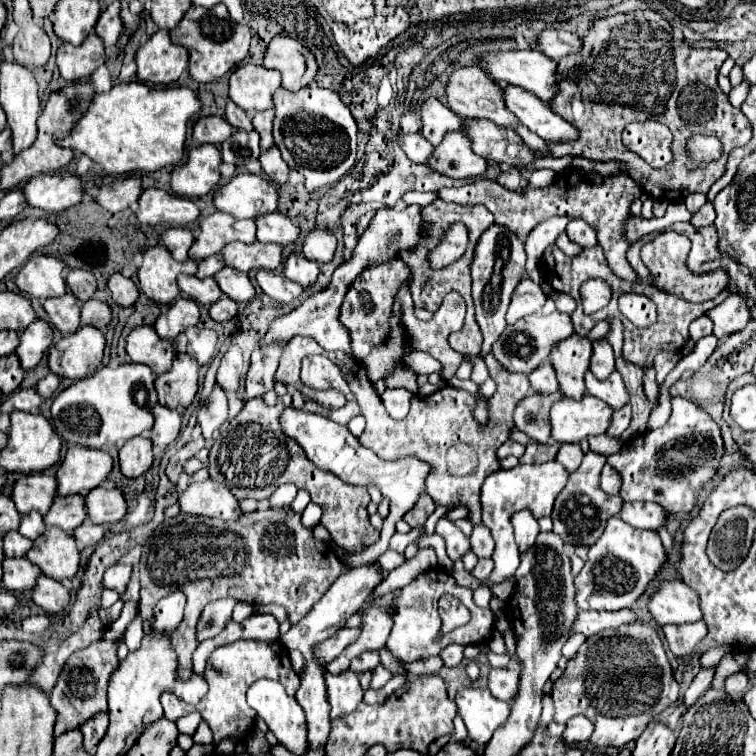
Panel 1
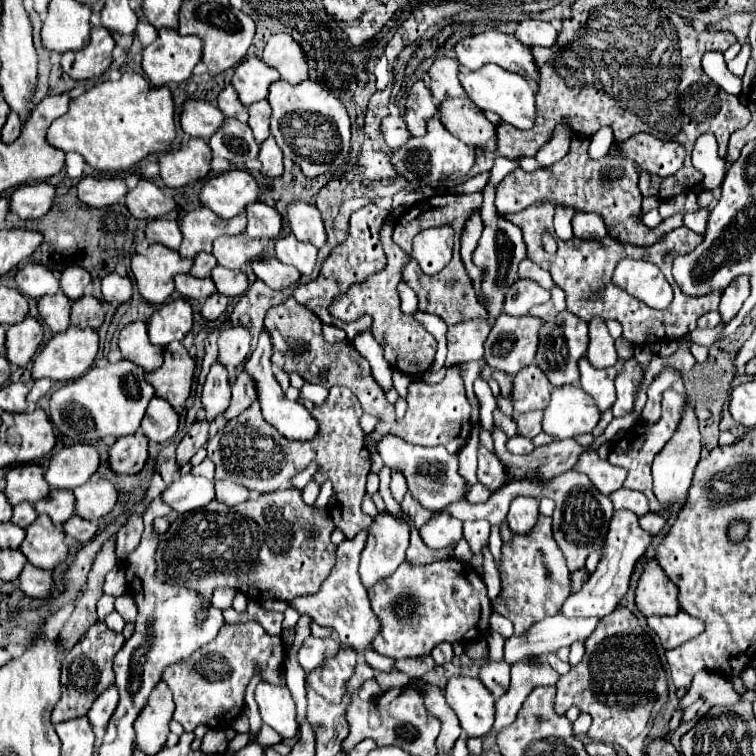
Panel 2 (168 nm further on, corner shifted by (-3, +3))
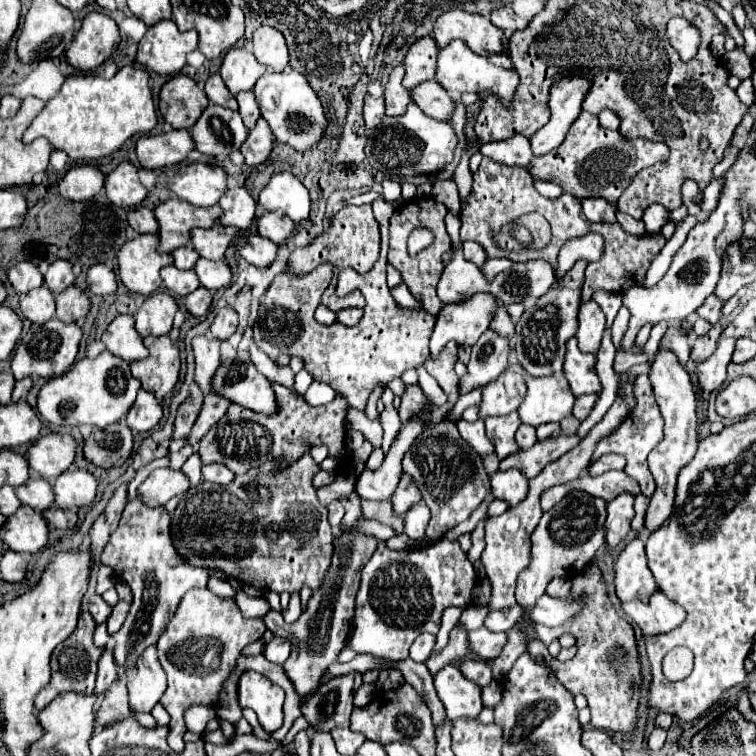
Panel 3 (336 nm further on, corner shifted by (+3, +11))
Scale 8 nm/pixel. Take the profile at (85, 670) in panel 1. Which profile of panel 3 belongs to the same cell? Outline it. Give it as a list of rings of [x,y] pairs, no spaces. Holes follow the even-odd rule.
[[[81,613],[79,615],[79,623],[75,627],[75,631],[71,633],[71,637],[67,641],[63,641],[51,657],[51,681],[49,685],[37,695],[35,699],[35,709],[41,711],[45,709],[45,705],[49,705],[59,693],[87,693],[91,695],[95,689],[95,677],[97,677],[97,661],[101,657],[101,653],[105,651],[103,647],[95,647],[93,643],[93,633],[95,633],[97,623],[93,621],[91,613]]]

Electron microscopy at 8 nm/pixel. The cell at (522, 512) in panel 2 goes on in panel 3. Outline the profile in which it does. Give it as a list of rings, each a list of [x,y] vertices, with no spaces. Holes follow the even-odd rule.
[[[519,469],[497,471],[491,477],[491,491],[495,499],[505,501],[509,507],[517,505],[527,495],[527,479]]]

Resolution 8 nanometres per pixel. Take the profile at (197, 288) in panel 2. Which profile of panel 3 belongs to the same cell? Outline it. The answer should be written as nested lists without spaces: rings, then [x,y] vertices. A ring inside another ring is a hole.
[[[167,265],[165,269],[161,269],[161,279],[171,293],[181,297],[193,293],[199,287],[199,279],[193,271],[181,271],[175,265]]]

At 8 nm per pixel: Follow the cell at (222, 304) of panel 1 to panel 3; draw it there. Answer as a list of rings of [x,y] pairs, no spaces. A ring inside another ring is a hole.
[[[203,285],[197,287],[193,293],[189,293],[187,299],[185,299],[185,307],[187,307],[187,311],[189,311],[191,315],[195,315],[195,317],[203,317],[203,315],[207,315],[211,303],[213,303],[213,295],[211,295],[211,291],[205,289]]]

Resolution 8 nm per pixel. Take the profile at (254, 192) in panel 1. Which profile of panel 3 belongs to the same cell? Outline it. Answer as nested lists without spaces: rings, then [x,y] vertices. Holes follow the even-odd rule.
[[[187,163],[169,179],[169,189],[195,207],[213,207],[227,193],[227,171],[219,165]]]

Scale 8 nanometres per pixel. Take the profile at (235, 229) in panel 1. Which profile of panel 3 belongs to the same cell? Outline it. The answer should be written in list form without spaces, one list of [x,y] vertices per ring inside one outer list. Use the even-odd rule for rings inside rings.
[[[177,197],[155,207],[155,217],[159,221],[159,251],[173,253],[189,243],[189,231],[195,227],[209,227],[219,223],[221,209],[213,205],[209,209],[197,209],[193,205],[185,205],[185,201],[177,201]]]

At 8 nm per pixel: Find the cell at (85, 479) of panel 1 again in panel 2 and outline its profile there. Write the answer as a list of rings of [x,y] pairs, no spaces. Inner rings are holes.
[[[91,445],[63,447],[51,455],[45,469],[45,481],[51,489],[75,489],[89,481],[99,467],[99,453]]]

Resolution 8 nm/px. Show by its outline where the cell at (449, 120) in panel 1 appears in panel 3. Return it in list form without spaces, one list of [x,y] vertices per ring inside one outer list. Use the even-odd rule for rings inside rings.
[[[403,65],[395,67],[395,71],[391,73],[389,83],[385,87],[385,95],[383,95],[385,97],[385,113],[389,117],[395,117],[395,115],[405,113],[407,105],[411,103],[411,91],[401,85],[403,83],[403,77],[405,77],[403,71],[405,71]]]

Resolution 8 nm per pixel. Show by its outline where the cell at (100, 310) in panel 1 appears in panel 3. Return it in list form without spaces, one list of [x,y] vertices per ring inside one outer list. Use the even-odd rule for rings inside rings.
[[[75,285],[65,289],[59,297],[55,295],[55,301],[57,301],[55,317],[65,323],[75,323],[75,321],[87,317],[89,309],[91,309],[91,299],[85,295],[85,291],[81,291]]]

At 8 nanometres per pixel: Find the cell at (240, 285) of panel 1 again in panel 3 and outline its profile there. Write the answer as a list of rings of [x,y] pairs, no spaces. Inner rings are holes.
[[[199,259],[195,265],[195,273],[197,273],[201,285],[211,291],[219,291],[223,287],[229,287],[229,283],[233,279],[231,267],[223,259],[221,261]]]

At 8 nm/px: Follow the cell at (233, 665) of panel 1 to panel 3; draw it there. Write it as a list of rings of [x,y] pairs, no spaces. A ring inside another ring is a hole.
[[[191,589],[169,621],[165,633],[157,641],[159,661],[167,673],[167,691],[161,697],[161,705],[171,715],[171,733],[167,737],[169,747],[175,751],[183,749],[185,735],[185,711],[191,705],[217,705],[219,693],[233,673],[237,655],[247,643],[261,639],[265,633],[263,621],[247,619],[241,615],[235,601],[219,599],[209,589]]]

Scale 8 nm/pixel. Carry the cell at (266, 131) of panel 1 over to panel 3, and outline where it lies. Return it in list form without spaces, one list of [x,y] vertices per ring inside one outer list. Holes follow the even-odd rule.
[[[247,91],[247,93],[239,93],[239,95],[237,95],[237,101],[239,101],[239,113],[241,113],[241,117],[243,117],[245,127],[247,127],[247,129],[253,129],[253,125],[255,125],[257,119],[261,117],[257,99],[253,97],[251,91]]]

